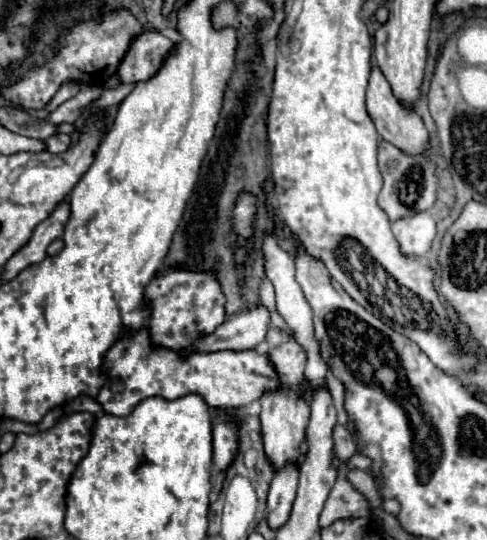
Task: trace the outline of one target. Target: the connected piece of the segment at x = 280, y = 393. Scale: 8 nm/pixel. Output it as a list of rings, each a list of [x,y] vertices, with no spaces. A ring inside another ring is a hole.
[[[272,327],[268,329],[268,335],[266,335],[266,355],[270,357],[270,363],[274,365],[280,377],[280,389],[262,393],[260,421],[262,421],[262,437],[264,437],[266,455],[270,463],[274,465],[274,469],[280,469],[286,463],[296,463],[298,447],[306,439],[306,425],[310,419],[310,405],[302,395],[306,353],[288,333]]]

